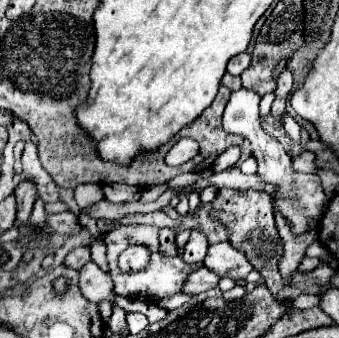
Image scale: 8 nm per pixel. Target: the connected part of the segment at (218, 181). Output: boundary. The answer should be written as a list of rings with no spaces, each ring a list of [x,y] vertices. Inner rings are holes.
[[[226,170],[220,174],[214,174],[210,178],[200,178],[196,184],[192,185],[192,191],[203,190],[206,186],[216,186],[216,188],[256,188],[256,190],[266,190],[266,192],[274,192],[278,186],[264,182],[258,174],[254,176],[244,176],[240,170]]]

